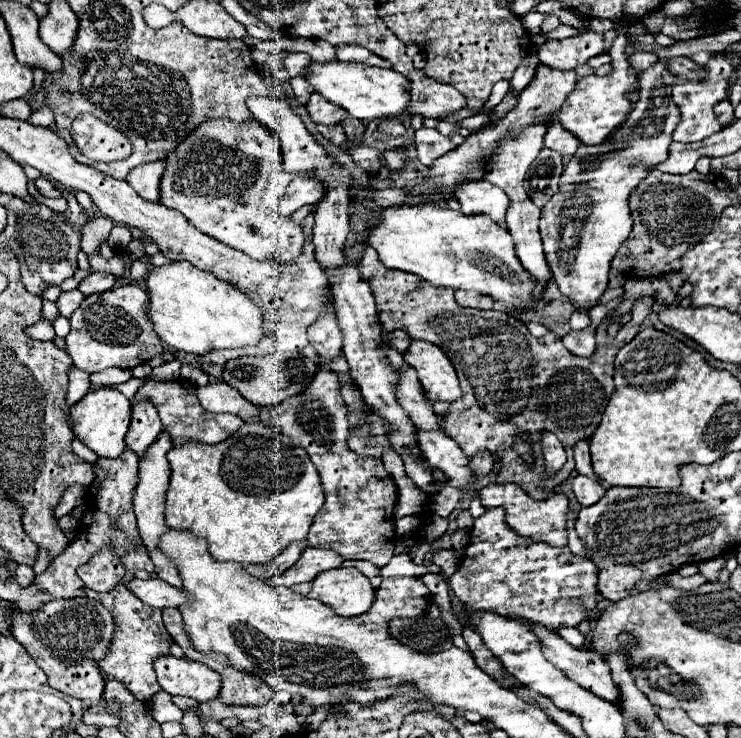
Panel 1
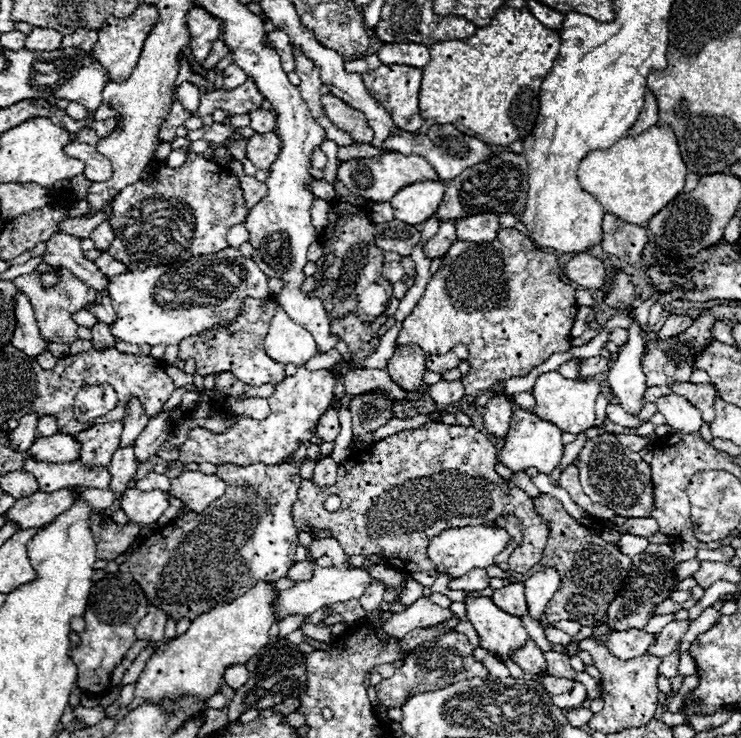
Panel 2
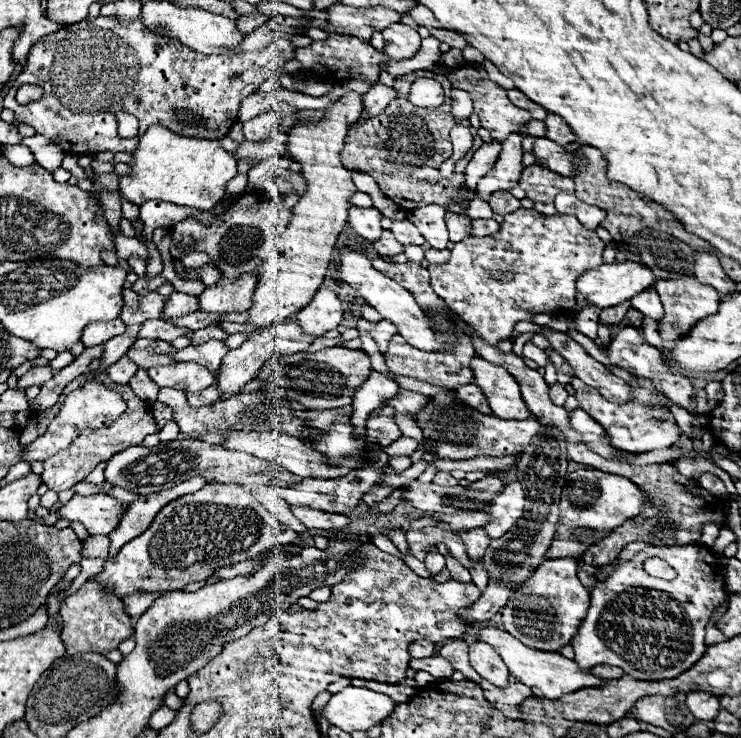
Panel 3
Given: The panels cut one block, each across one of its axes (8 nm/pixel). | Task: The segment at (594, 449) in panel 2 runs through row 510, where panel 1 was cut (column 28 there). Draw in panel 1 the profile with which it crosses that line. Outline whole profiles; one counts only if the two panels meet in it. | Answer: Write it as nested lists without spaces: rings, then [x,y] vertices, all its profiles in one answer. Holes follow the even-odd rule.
[[[52,600],[34,614],[24,614],[18,610],[12,612],[12,616],[8,616],[8,624],[14,638],[48,674],[48,682],[54,690],[82,700],[84,708],[92,708],[102,702],[104,676],[100,674],[98,660],[100,656],[108,654],[108,644],[112,642],[114,628],[112,614],[98,600]]]

